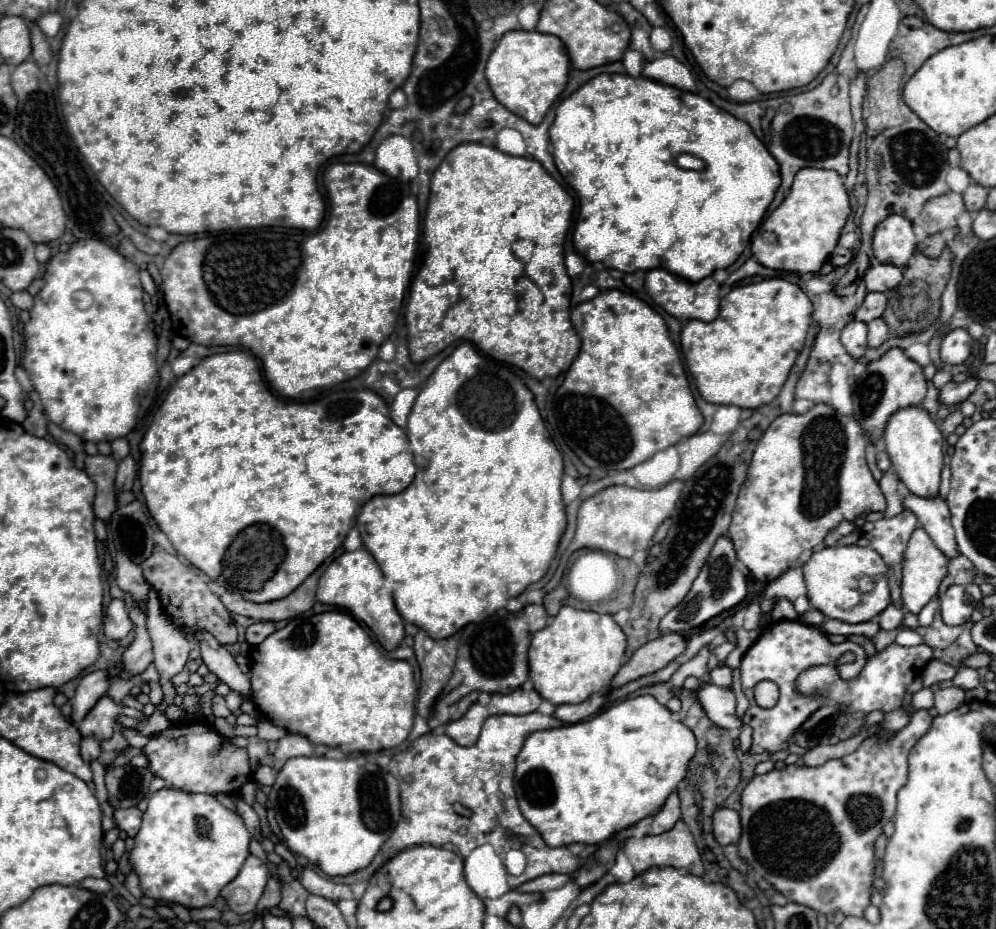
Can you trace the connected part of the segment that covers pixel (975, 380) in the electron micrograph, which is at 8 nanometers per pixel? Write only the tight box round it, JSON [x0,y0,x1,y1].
[939,375,979,405]

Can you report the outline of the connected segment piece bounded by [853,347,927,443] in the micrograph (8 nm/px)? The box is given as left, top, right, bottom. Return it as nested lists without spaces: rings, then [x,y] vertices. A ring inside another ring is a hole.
[[[893,347],[883,357],[871,361],[867,365],[867,377],[865,381],[857,383],[853,387],[853,417],[859,419],[861,427],[867,431],[869,439],[875,443],[883,429],[887,419],[899,409],[909,405],[919,405],[927,393],[927,379],[923,375],[923,367],[915,361],[911,361],[903,349]]]

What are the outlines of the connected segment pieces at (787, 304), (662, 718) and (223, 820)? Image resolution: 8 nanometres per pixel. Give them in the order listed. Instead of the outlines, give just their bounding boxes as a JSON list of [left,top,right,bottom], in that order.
[[681,279,813,409],[515,695,695,847],[129,787,251,909]]

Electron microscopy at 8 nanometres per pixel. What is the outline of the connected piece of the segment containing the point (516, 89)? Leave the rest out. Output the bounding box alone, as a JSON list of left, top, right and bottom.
[485,31,569,125]

